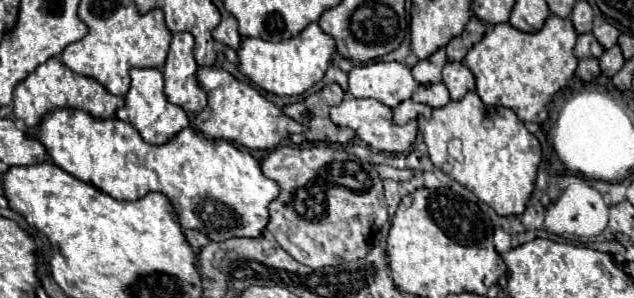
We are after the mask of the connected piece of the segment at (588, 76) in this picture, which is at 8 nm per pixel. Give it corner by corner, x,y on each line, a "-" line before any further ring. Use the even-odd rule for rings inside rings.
587,58
587,60
579,60
579,66
577,66
577,72
575,72
585,84
587,82
593,82
601,70
599,70
599,62
595,58

